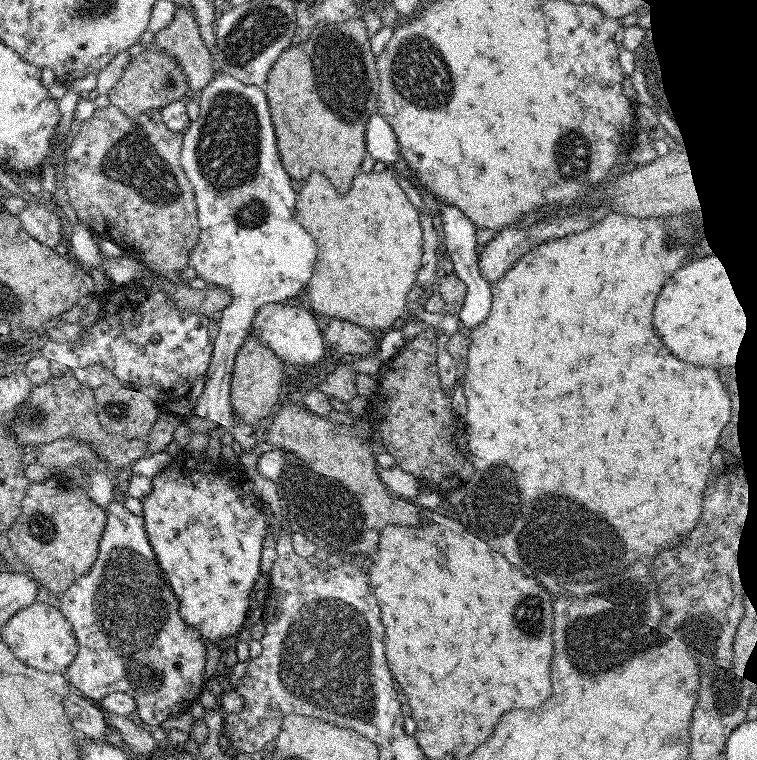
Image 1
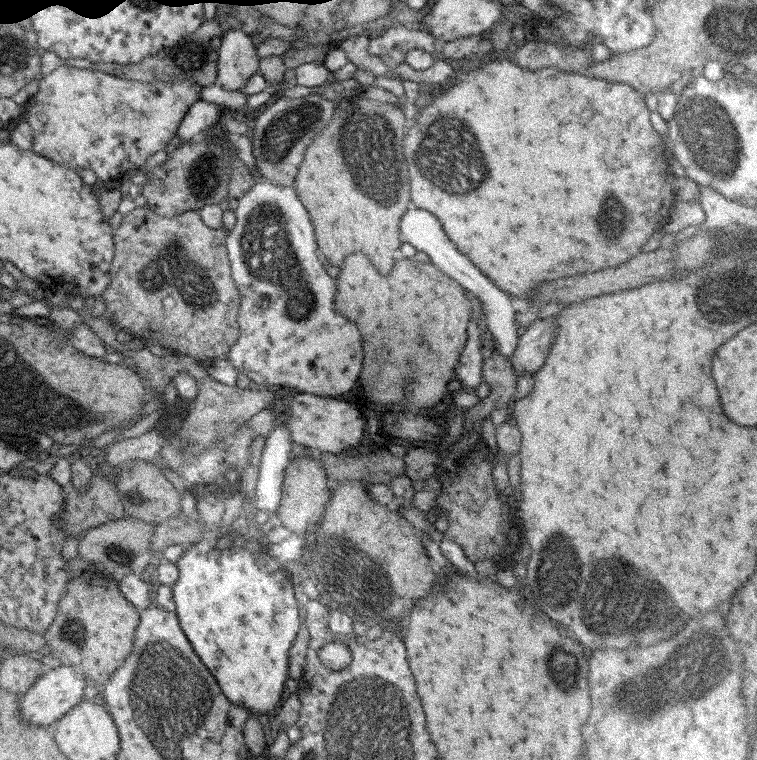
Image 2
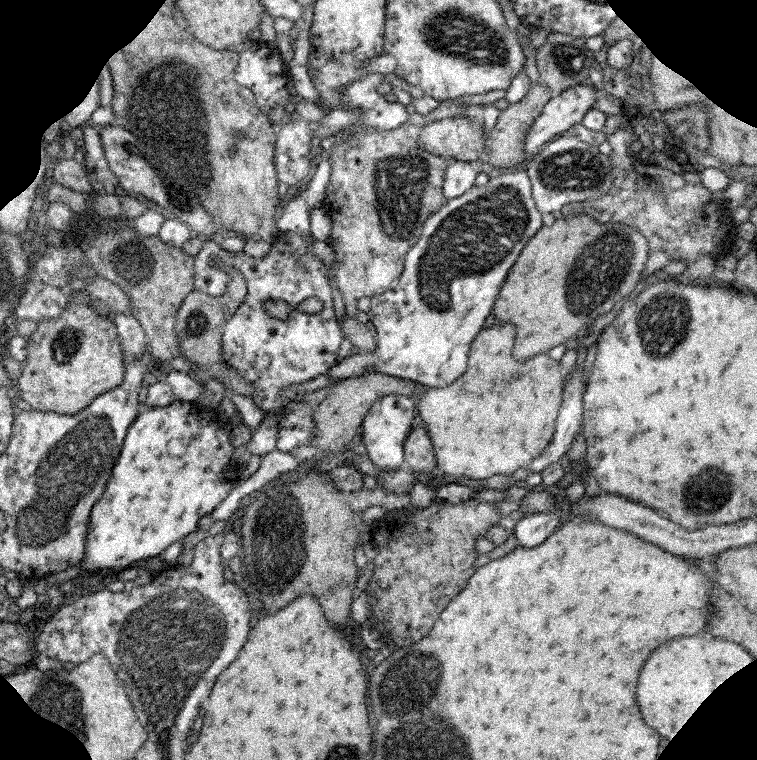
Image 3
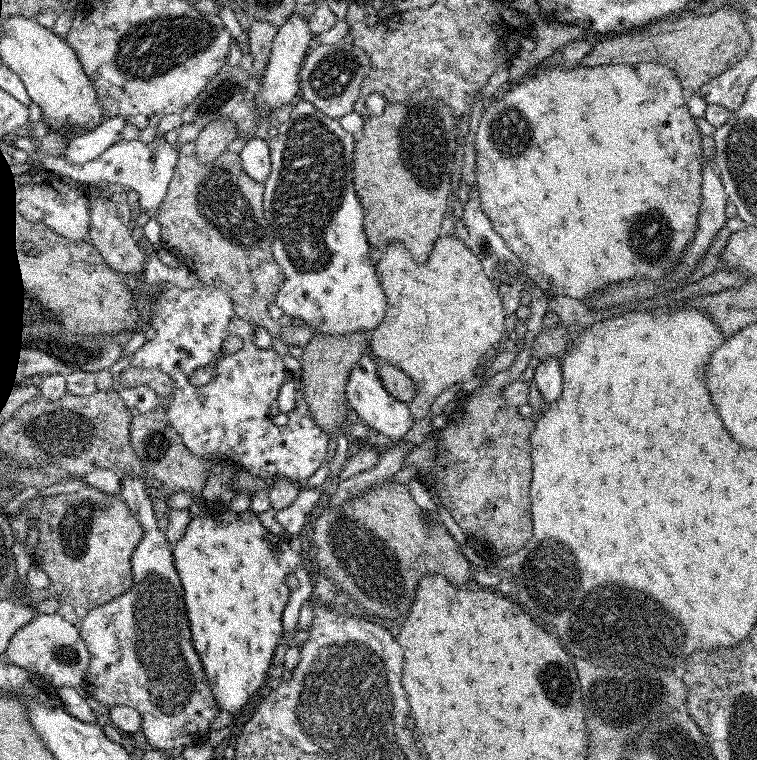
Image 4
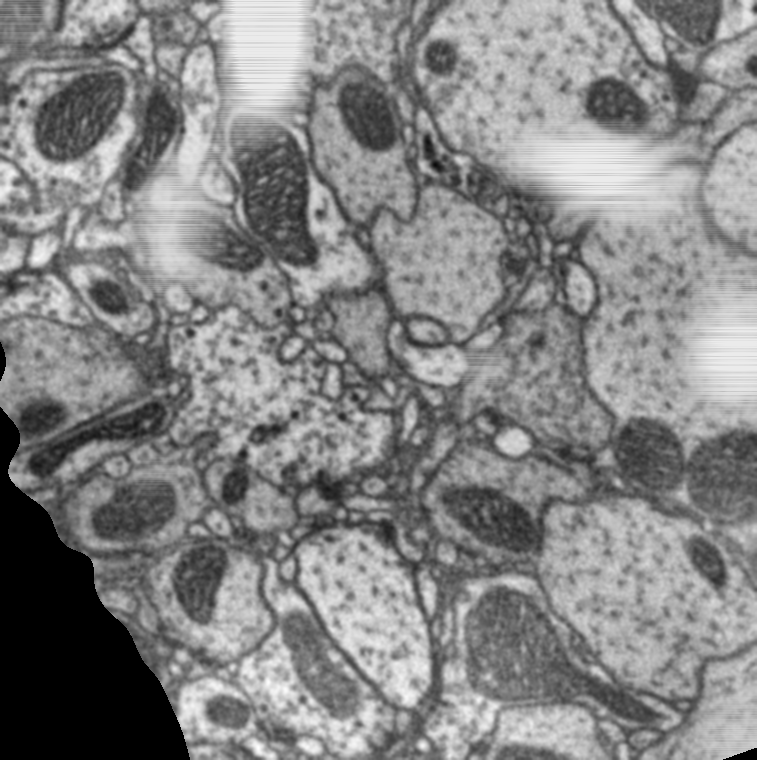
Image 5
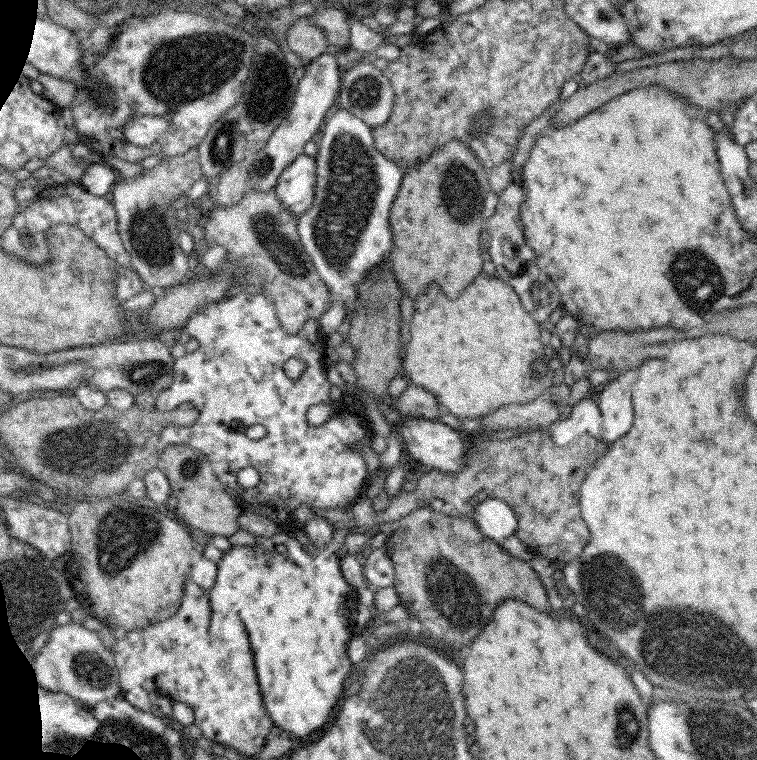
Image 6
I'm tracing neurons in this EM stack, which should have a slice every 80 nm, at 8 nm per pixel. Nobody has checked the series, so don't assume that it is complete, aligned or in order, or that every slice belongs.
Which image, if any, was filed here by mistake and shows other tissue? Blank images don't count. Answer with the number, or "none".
none

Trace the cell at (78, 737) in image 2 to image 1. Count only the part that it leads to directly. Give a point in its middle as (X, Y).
(39, 636)

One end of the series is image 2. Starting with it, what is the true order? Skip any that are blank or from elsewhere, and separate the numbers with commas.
2, 1, 3, 4, 5, 6

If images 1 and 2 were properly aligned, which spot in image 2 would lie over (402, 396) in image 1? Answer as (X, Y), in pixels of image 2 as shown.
(455, 482)

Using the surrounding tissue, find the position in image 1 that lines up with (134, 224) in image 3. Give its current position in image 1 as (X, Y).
(5, 390)

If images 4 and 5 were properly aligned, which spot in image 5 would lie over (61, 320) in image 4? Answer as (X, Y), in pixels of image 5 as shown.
(100, 405)

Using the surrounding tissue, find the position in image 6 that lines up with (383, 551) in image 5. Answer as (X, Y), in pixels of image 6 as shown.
(332, 567)

